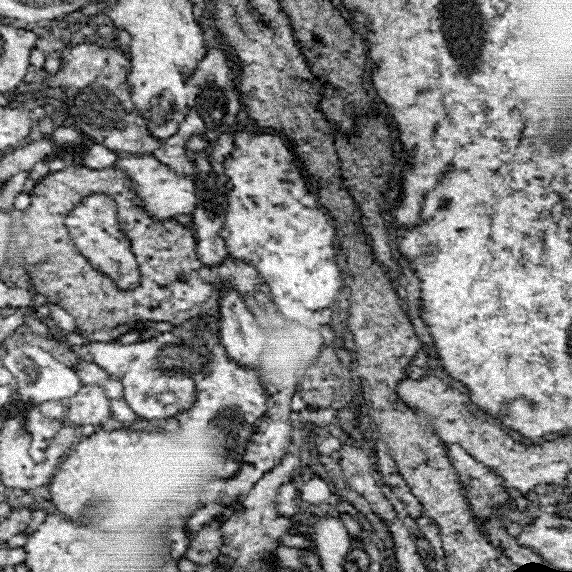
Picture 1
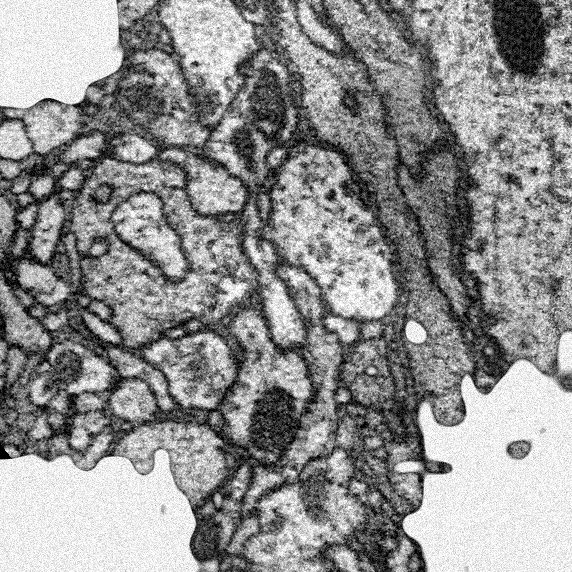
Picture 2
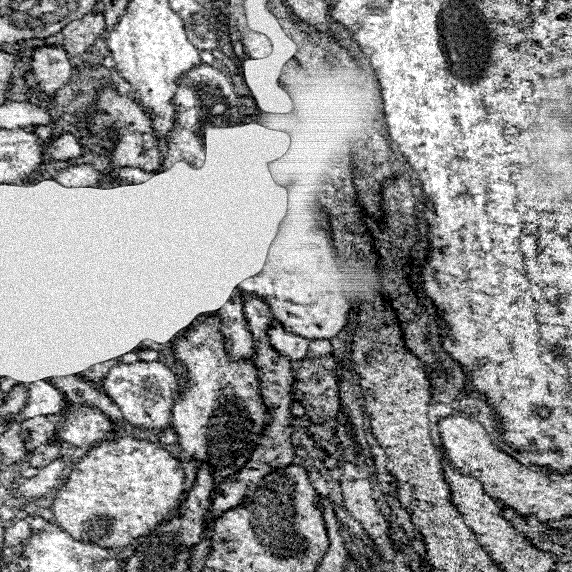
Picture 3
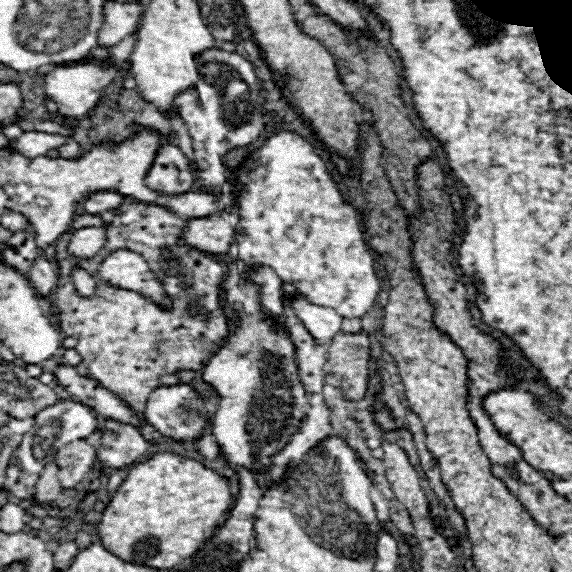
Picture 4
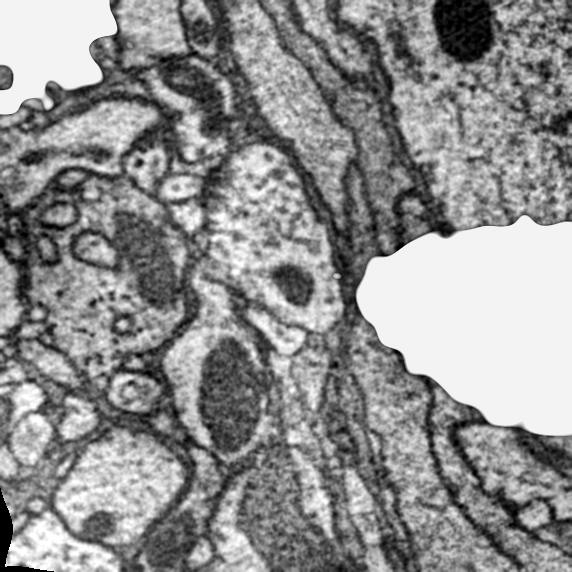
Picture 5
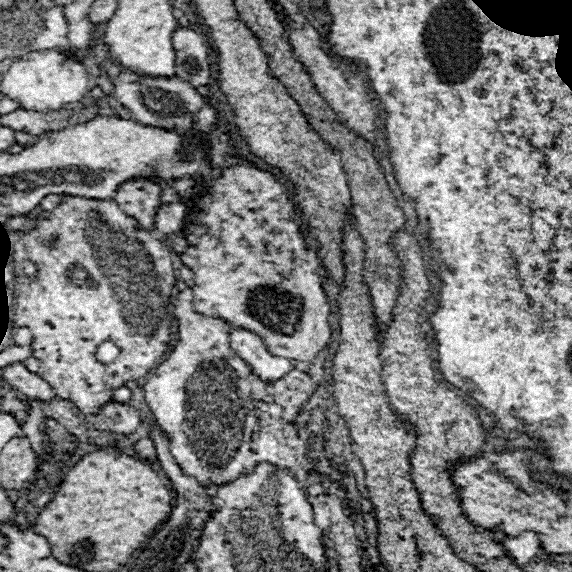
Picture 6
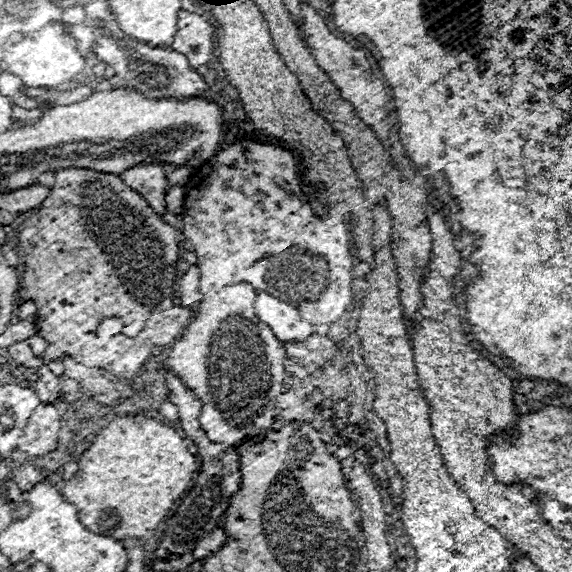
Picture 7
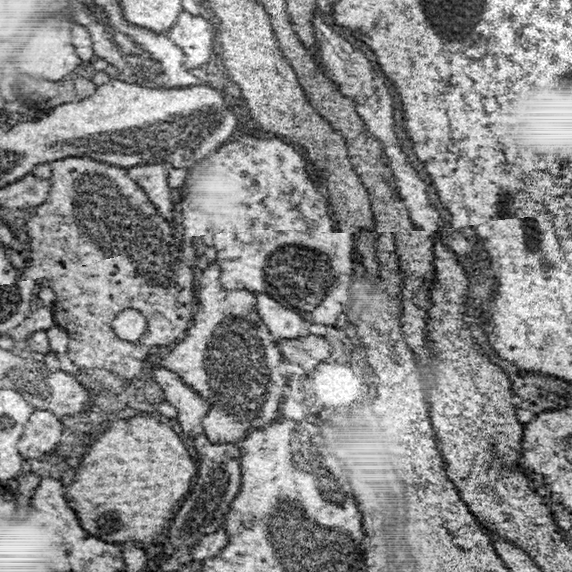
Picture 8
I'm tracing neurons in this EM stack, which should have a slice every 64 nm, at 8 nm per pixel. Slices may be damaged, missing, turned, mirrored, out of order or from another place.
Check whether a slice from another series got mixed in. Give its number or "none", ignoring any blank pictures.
none

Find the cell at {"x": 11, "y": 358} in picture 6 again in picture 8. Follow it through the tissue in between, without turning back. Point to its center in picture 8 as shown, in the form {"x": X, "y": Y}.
{"x": 43, "y": 318}

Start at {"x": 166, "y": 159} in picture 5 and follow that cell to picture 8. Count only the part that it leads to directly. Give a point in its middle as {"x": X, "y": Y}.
{"x": 154, "y": 179}

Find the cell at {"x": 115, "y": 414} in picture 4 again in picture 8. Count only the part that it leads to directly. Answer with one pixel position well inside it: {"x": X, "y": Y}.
{"x": 39, "y": 342}

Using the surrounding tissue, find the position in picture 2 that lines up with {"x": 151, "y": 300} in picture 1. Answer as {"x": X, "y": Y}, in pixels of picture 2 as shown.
{"x": 196, "y": 295}

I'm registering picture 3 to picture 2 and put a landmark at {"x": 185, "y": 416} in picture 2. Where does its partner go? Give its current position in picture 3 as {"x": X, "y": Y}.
{"x": 140, "y": 441}

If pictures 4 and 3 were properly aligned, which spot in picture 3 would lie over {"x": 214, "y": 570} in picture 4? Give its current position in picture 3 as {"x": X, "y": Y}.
{"x": 165, "y": 552}

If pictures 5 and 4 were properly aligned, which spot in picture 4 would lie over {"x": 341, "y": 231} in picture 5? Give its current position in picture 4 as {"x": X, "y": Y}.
{"x": 369, "y": 210}

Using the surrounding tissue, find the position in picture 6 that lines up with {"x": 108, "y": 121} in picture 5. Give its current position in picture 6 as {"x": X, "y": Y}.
{"x": 96, "y": 148}

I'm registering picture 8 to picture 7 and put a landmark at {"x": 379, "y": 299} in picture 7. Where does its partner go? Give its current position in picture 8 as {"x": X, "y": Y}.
{"x": 379, "y": 303}

